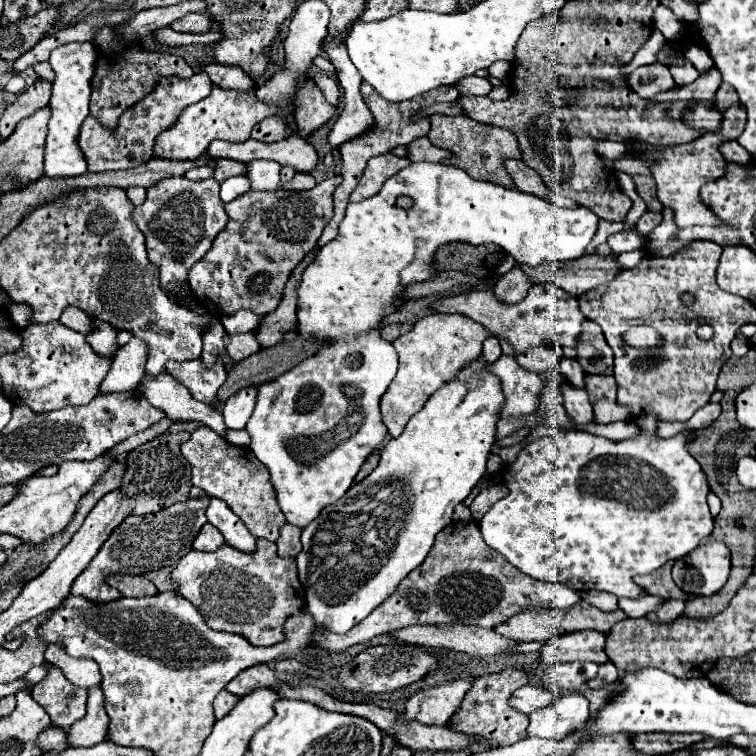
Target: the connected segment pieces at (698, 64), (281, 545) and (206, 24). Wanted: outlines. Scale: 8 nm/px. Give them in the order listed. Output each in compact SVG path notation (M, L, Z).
M684 43L684 55L692 61L692 65L698 69L698 73L706 73L712 69L712 59L708 57L708 53L702 47L696 47L692 43L692 47L688 47L688 43Z
M286 523L280 529L280 537L278 537L276 545L278 545L278 553L282 557L296 557L300 553L300 549L302 549L300 533L302 533L302 529L300 527L294 527L290 523Z
M189 13L170 26L176 32L201 34L212 29L212 21L200 13Z

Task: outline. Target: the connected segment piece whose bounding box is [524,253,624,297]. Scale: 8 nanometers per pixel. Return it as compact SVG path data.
M586 255L582 259L570 261L560 271L552 271L546 267L524 267L528 275L532 275L532 283L560 283L568 293L582 295L610 279L614 279L624 267L616 261L616 255Z

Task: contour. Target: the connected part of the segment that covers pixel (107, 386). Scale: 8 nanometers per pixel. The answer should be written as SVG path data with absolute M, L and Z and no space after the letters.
M132 337L114 355L112 369L100 385L100 391L128 391L136 389L144 375L144 363L148 359L146 341Z

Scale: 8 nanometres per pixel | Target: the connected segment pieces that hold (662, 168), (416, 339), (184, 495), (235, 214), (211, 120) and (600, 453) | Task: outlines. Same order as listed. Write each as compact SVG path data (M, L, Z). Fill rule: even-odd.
M736 103L724 112L724 118L721 131L702 135L700 139L694 139L694 141L684 143L684 145L676 145L676 147L652 147L646 143L638 145L636 159L650 163L650 169L654 173L656 187L658 187L658 199L666 207L674 209L676 223L680 229L682 227L694 227L694 225L720 227L720 219L716 219L716 215L712 215L700 203L698 193L700 193L702 185L716 181L716 179L726 175L726 161L720 153L720 143L727 140L737 140L742 134L747 121L746 109L742 104Z
M432 313L420 319L412 331L404 333L392 343L398 353L400 367L394 381L390 383L388 391L382 395L380 401L382 419L388 427L390 437L402 433L408 419L424 407L424 403L428 401L432 391L440 387L440 383L452 379L452 375L460 371L460 365L470 363L472 359L476 359L476 355L480 355L482 341L490 335L492 333L484 325L472 321L466 315Z
M162 433L162 435L154 437L152 441L130 451L130 455L126 459L128 469L126 469L124 483L120 485L120 489L124 491L124 495L128 495L136 501L136 509L134 509L136 515L156 513L174 503L188 501L188 493L192 489L190 467L178 447L180 441L184 441L186 437L188 437L188 433L176 433L176 435Z
M336 175L318 183L310 191L284 191L284 189L254 191L252 189L246 195L240 195L240 199L226 203L226 213L230 217L226 227L216 235L210 251L188 273L188 285L196 301L216 317L232 315L240 309L250 309L258 315L268 315L270 311L274 311L282 299L286 281L290 279L294 267L316 247L322 229L332 219L332 193L340 181L342 177Z
M212 85L212 93L186 107L182 115L178 117L178 123L164 131L154 145L154 157L164 157L164 159L198 159L202 153L206 153L208 145L214 139L226 139L226 141L246 141L250 139L250 133L256 123L260 123L266 117L276 115L278 109L260 103L256 97L256 89L250 91L234 91L234 89L222 89L218 85Z
M642 417L636 421L642 427L642 433L634 439L628 441L620 441L620 443L612 443L604 437L598 435L590 435L586 431L560 431L556 435L550 437L542 437L532 441L530 445L526 445L514 463L510 463L504 468L504 485L510 489L510 493L496 501L488 515L484 515L480 519L480 531L482 537L486 541L486 545L490 545L492 549L500 551L516 569L520 569L524 575L530 575L532 579L538 581L548 581L548 583L564 583L570 585L572 589L580 589L580 591L606 591L612 593L616 597L630 597L630 599L638 599L642 595L646 595L640 587L634 585L634 575L644 575L644 573L652 573L656 569L660 569L666 561L670 559L678 559L684 557L688 551L692 551L704 537L708 537L712 533L712 515L707 504L707 496L710 487L706 479L704 471L700 463L690 455L688 451L688 443L692 441L692 433L690 431L680 431L678 435L670 437L670 439L660 439L656 437L656 419L652 417Z

